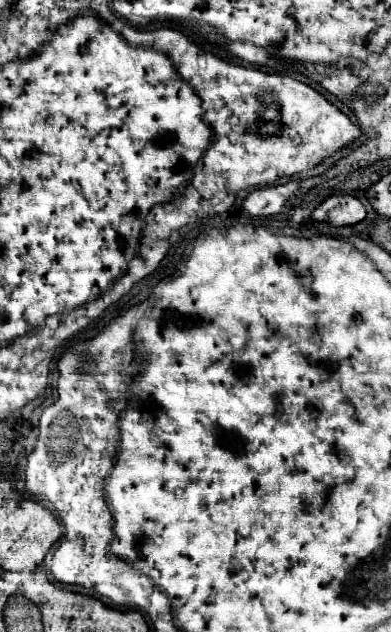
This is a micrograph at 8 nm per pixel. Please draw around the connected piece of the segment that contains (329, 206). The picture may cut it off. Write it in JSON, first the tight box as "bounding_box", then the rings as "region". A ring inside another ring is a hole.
{"bounding_box":[314,193,366,225],"region":[[[336,193],[330,195],[326,201],[322,201],[314,213],[314,221],[324,221],[330,225],[354,225],[366,217],[366,209],[360,199],[348,195],[348,193]]]}

